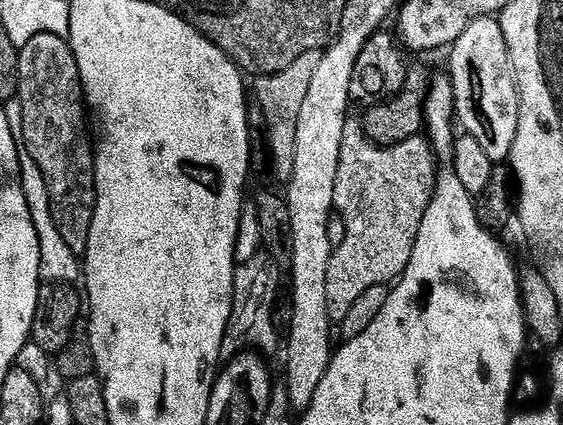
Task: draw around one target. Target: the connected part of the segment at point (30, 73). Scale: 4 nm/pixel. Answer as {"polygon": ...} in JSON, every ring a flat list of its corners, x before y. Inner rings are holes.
{"polygon":[[39,33,39,37,31,37,27,45,19,48,17,60,16,98,21,100,23,109,19,139,23,150,35,157,35,165,39,165,47,181,55,229,59,229,63,241,67,241,67,246,81,257,91,237,97,186,93,160,95,143,91,138,91,123,87,118,79,65,68,38,55,33]]}

